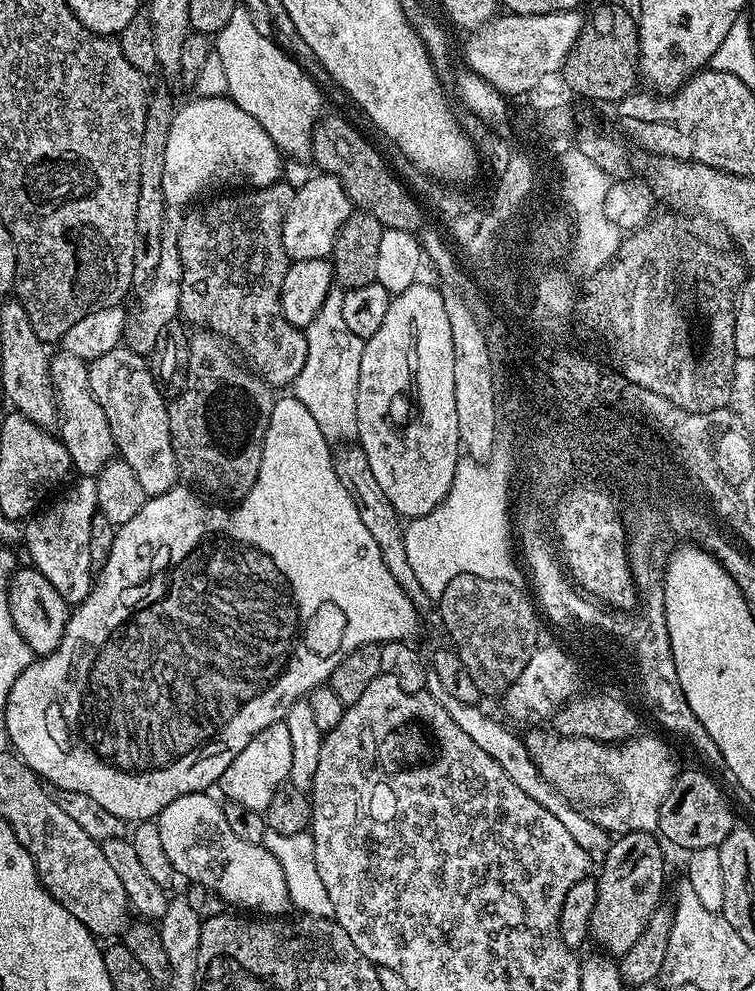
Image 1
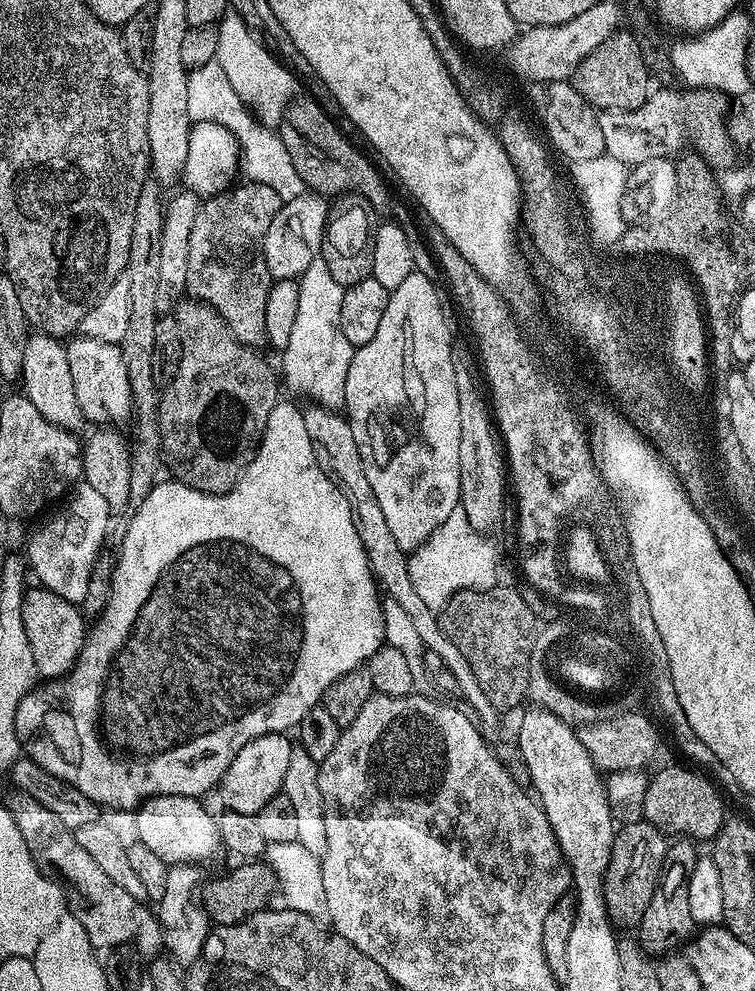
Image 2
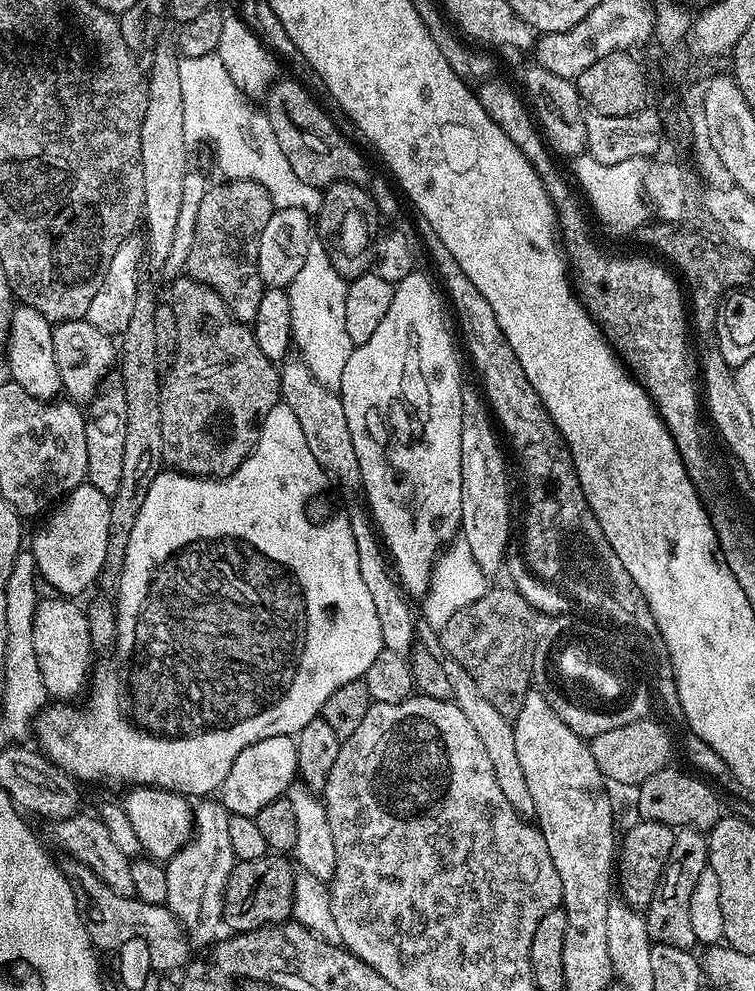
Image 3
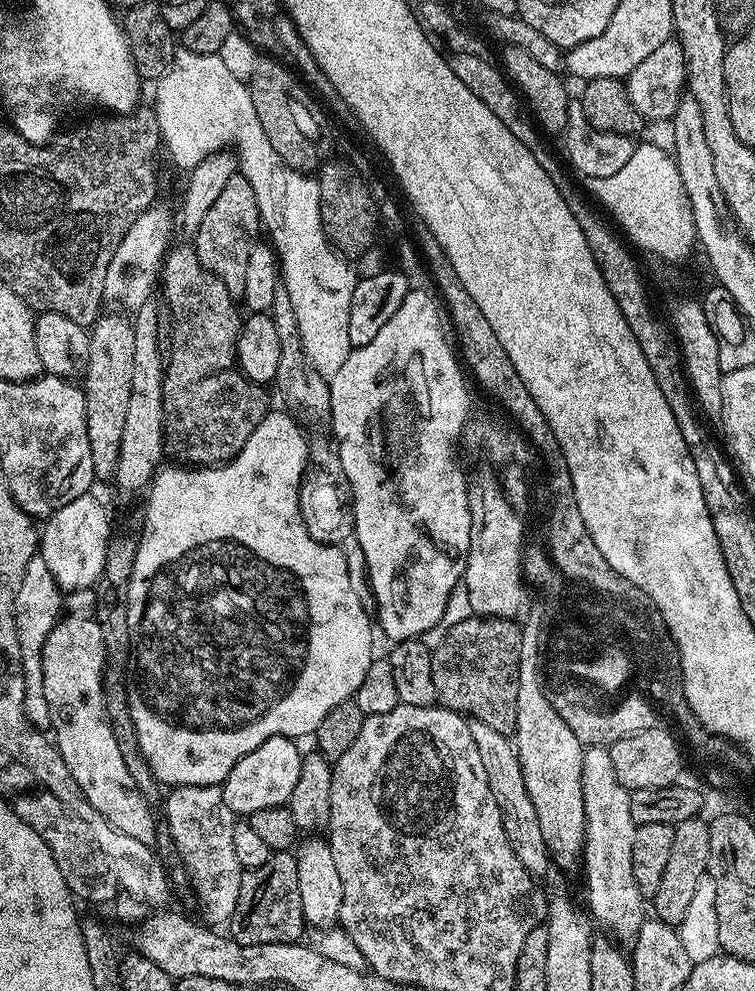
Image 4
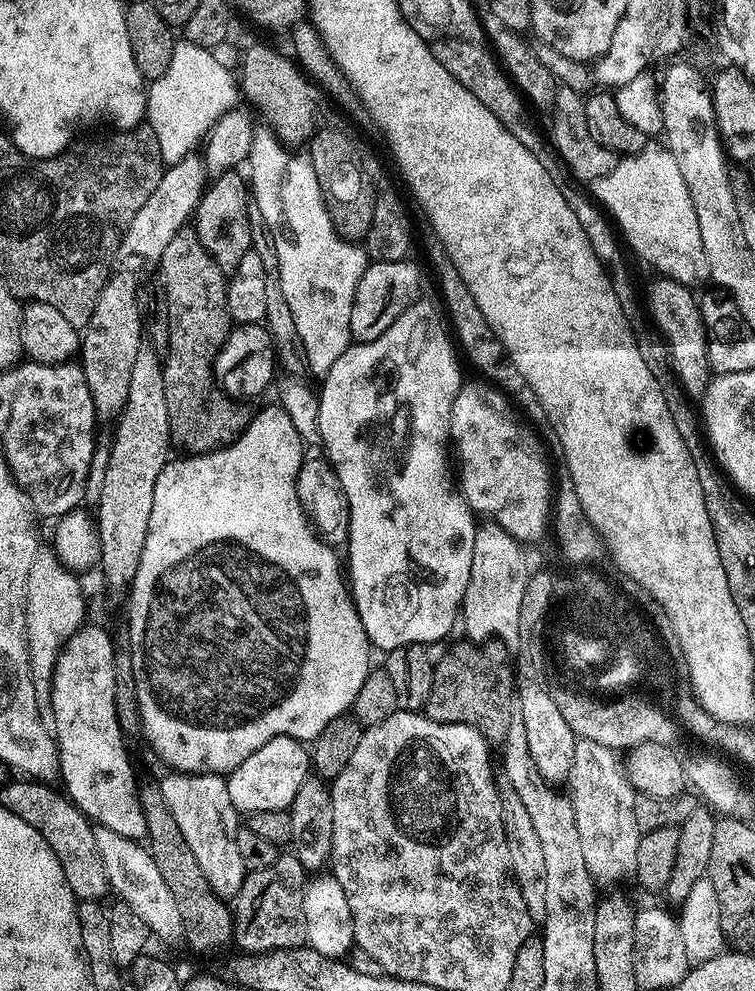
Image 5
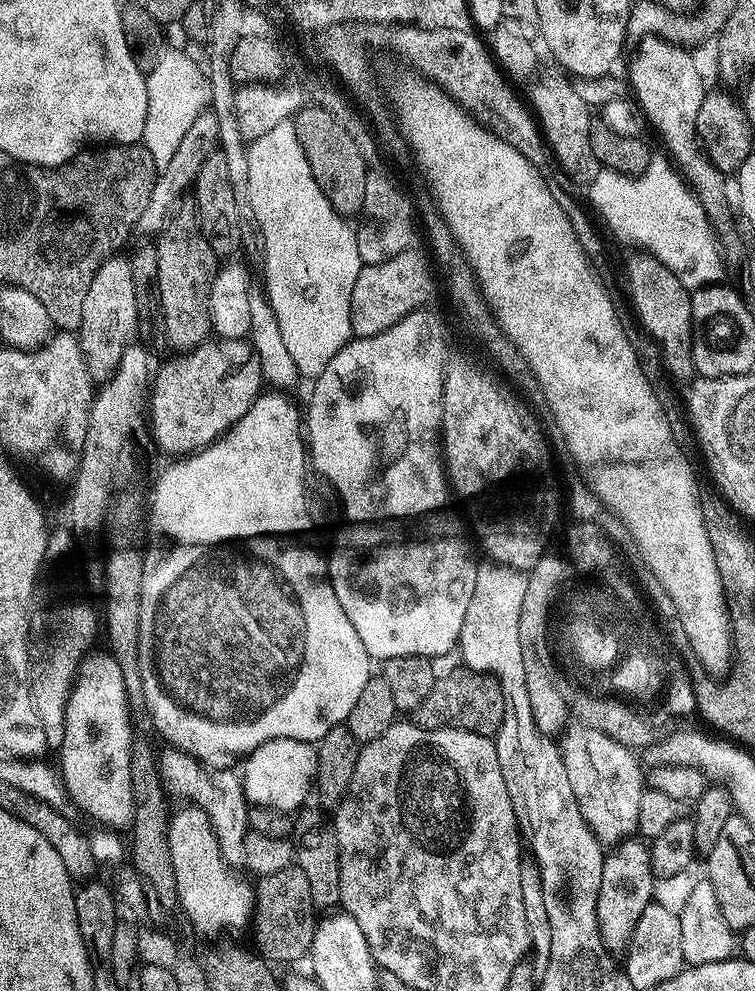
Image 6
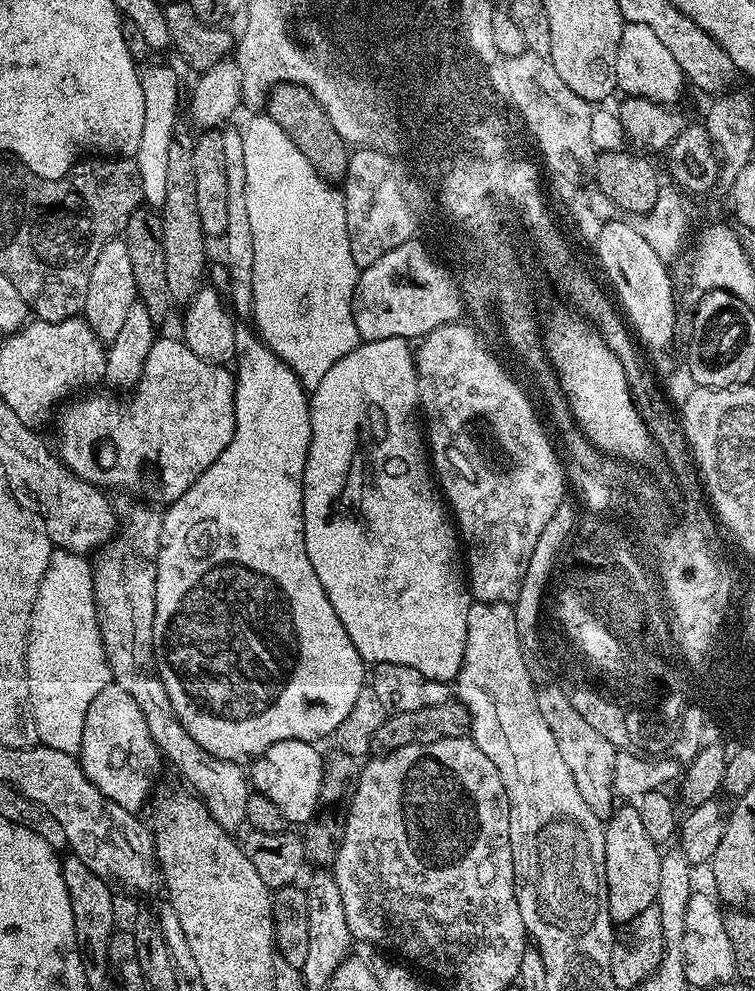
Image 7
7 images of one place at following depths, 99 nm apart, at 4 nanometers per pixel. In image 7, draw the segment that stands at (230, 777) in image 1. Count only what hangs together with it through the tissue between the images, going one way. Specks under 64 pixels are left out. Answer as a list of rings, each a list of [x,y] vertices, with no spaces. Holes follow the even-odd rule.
[[[283,740],[274,742],[262,755],[256,757],[250,764],[250,784],[255,791],[266,794],[271,798],[278,810],[282,810],[285,821],[289,825],[303,826],[316,815],[316,807],[320,805],[320,791],[322,790],[322,778],[324,777],[324,756],[319,752],[315,743],[307,740]]]

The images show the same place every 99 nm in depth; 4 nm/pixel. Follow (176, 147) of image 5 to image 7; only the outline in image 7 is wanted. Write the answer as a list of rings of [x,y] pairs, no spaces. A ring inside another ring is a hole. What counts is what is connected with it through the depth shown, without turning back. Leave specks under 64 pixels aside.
[[[172,68],[143,69],[140,77],[144,117],[142,118],[142,142],[134,157],[142,178],[142,190],[145,203],[153,209],[161,209],[165,204],[167,163],[169,161],[172,133],[177,131],[176,111],[180,108],[180,84],[176,81],[176,72]]]

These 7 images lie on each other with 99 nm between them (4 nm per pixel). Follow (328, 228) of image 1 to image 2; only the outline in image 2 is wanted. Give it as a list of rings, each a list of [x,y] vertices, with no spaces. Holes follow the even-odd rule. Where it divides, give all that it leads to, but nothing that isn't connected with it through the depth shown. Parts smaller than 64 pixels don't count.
[[[305,194],[281,203],[264,239],[264,257],[273,281],[296,280],[308,269],[310,262],[318,259],[324,242],[324,228],[328,225],[329,207],[329,201],[320,194]]]

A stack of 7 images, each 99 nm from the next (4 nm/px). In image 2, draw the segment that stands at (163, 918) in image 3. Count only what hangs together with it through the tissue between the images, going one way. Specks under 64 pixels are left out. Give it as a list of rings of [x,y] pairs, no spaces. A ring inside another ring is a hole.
[[[12,794],[6,803],[14,822],[18,822],[18,830],[22,830],[22,838],[26,838],[26,846],[30,846],[38,870],[63,888],[68,897],[68,909],[78,922],[82,922],[82,930],[86,930],[93,948],[116,950],[128,946],[124,944],[136,943],[141,948],[139,951],[148,958],[155,957],[159,953],[156,951],[164,948],[164,929],[160,927],[157,913],[153,909],[151,912],[147,903],[130,898],[122,886],[115,884],[98,867],[98,862],[78,846],[75,831],[67,828],[58,814],[23,794]]]

